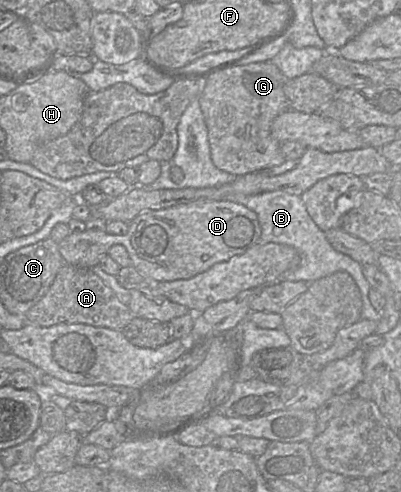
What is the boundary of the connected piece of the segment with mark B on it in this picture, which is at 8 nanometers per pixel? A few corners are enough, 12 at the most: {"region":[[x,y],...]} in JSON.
{"region":[[233,194],[257,214],[258,244],[284,244],[301,263],[283,280],[348,272],[361,319],[377,322],[362,265],[332,247],[301,196]]}

